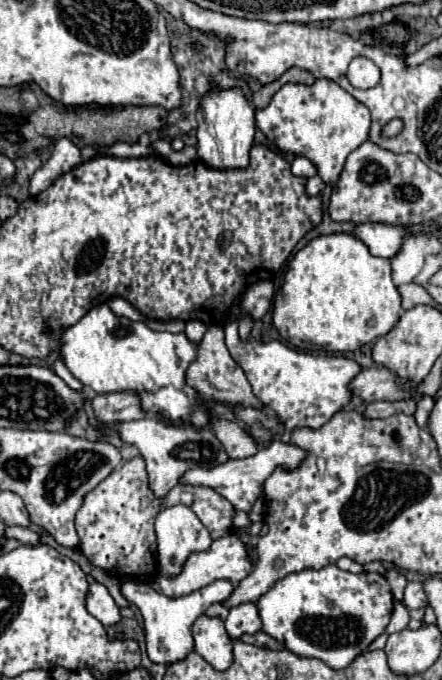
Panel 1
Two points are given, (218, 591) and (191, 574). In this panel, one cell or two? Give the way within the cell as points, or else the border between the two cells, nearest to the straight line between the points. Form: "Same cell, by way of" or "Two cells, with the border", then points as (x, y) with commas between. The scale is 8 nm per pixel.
Two cells, with the border (147, 581), (158, 593), (173, 598), (192, 594), (195, 590), (201, 590), (201, 588), (209, 586), (209, 584), (217, 580), (225, 579), (234, 585)

